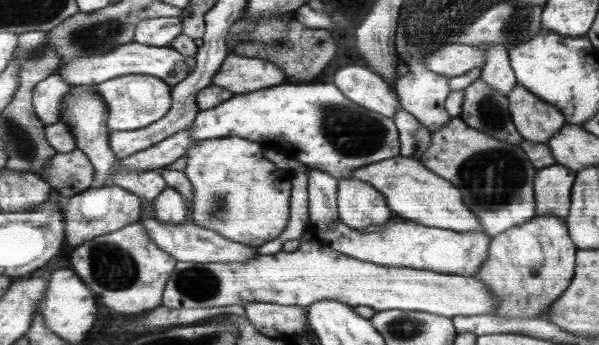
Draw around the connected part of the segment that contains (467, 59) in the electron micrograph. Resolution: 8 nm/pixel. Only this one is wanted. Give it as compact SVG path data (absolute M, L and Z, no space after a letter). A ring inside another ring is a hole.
M457 43L443 45L435 53L427 55L423 61L433 73L449 78L464 76L473 69L483 69L487 63L487 51L476 46Z

